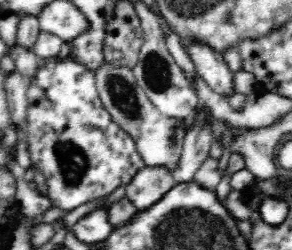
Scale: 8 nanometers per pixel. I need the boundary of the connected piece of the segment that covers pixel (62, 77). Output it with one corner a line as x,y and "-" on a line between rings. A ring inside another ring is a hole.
55,55
37,63
37,71
30,78
27,88
27,103
21,131
23,138
27,139
30,165
45,176
47,196
53,207
68,212
79,205
106,198
119,185
127,185
146,166
136,141
113,121
109,110
105,109
93,71
87,65
73,61
70,55
65,59
57,59

